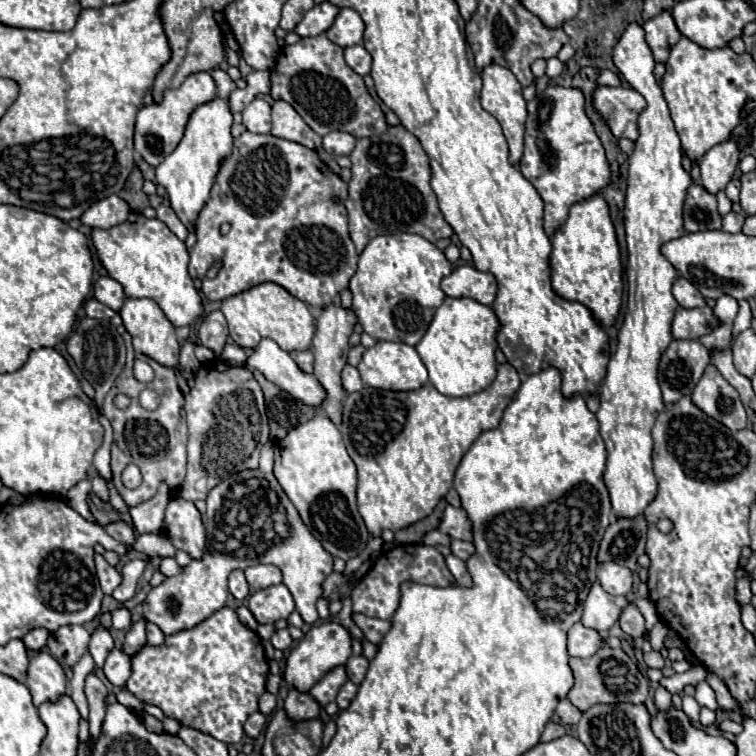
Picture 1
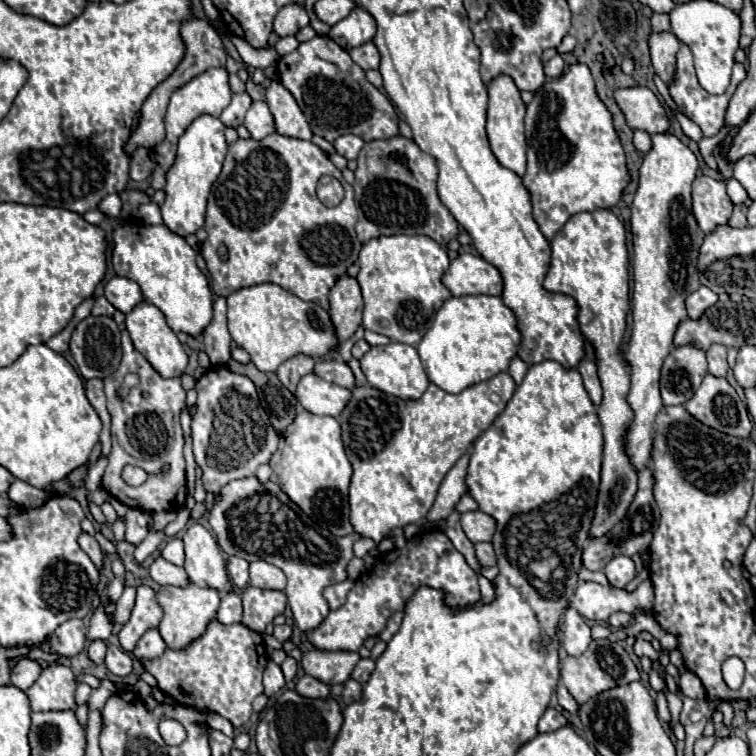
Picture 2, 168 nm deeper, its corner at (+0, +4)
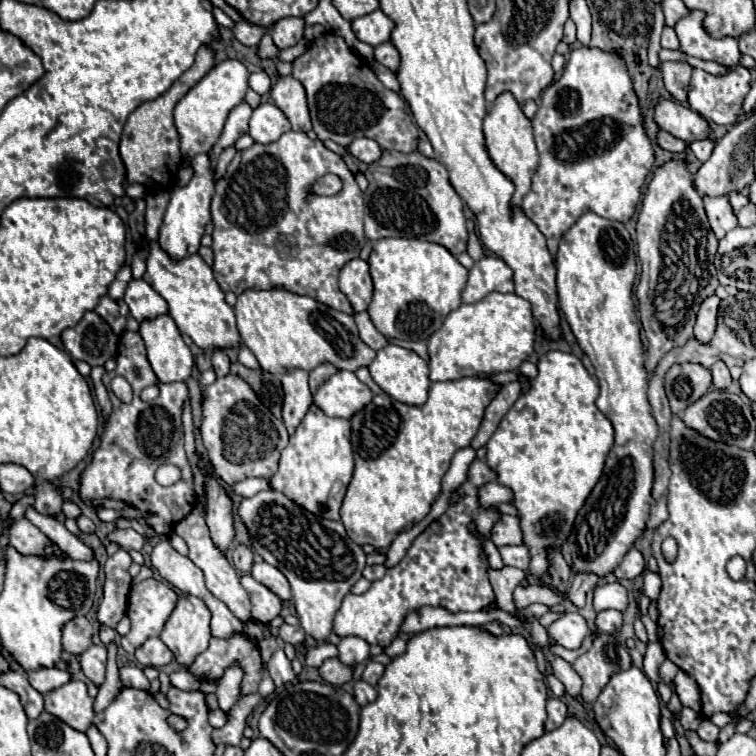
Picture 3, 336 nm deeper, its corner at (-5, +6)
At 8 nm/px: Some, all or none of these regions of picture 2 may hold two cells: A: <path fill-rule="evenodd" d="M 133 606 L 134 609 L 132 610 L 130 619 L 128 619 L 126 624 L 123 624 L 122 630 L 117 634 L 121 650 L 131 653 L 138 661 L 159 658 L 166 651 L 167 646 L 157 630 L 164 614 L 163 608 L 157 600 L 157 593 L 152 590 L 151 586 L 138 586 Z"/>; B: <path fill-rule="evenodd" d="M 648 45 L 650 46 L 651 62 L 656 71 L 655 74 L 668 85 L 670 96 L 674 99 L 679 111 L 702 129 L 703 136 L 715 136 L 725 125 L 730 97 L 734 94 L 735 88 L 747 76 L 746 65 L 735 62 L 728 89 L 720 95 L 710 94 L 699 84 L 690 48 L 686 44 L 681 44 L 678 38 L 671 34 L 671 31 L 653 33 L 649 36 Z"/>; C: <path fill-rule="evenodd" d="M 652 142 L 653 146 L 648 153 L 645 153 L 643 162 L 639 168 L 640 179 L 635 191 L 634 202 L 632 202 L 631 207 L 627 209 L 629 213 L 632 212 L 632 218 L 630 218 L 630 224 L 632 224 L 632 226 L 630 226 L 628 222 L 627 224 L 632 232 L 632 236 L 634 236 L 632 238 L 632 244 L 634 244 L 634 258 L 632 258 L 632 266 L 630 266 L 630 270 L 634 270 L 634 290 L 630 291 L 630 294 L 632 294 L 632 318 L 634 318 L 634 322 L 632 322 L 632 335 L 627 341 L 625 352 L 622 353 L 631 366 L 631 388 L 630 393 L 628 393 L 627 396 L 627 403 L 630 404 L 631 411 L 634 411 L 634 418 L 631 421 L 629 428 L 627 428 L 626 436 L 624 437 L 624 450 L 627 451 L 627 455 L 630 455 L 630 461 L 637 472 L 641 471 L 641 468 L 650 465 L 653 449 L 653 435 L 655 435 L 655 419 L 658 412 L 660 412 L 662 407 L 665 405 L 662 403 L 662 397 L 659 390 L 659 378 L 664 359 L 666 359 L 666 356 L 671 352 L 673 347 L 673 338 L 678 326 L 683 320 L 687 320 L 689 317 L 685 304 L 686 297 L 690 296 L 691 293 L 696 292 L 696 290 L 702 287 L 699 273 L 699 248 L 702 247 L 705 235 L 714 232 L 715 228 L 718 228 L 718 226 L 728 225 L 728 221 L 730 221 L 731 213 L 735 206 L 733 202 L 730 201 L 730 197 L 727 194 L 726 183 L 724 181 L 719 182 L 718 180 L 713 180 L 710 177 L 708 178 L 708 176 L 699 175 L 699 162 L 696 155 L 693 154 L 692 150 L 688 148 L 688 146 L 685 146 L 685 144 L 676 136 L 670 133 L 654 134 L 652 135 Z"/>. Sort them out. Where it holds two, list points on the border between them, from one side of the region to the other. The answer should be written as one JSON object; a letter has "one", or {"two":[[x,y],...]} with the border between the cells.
{"A":{"two":[[156,629],[148,629],[137,640],[131,653]]},"B":{"two":[[681,44],[676,52],[676,68],[669,85]]},"C":{"two":[[698,174],[691,182],[690,196],[692,199],[692,213],[698,228],[704,235]]}}

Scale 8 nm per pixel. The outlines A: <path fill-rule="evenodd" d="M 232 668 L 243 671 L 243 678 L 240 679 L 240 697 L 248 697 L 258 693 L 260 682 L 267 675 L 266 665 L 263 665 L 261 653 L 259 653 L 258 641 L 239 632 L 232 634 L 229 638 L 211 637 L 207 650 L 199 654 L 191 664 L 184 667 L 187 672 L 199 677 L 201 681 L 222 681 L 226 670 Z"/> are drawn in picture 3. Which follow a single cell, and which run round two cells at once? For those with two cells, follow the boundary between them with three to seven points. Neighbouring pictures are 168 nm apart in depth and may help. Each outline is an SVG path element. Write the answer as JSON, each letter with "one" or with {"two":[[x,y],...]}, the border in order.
{"A":"one"}

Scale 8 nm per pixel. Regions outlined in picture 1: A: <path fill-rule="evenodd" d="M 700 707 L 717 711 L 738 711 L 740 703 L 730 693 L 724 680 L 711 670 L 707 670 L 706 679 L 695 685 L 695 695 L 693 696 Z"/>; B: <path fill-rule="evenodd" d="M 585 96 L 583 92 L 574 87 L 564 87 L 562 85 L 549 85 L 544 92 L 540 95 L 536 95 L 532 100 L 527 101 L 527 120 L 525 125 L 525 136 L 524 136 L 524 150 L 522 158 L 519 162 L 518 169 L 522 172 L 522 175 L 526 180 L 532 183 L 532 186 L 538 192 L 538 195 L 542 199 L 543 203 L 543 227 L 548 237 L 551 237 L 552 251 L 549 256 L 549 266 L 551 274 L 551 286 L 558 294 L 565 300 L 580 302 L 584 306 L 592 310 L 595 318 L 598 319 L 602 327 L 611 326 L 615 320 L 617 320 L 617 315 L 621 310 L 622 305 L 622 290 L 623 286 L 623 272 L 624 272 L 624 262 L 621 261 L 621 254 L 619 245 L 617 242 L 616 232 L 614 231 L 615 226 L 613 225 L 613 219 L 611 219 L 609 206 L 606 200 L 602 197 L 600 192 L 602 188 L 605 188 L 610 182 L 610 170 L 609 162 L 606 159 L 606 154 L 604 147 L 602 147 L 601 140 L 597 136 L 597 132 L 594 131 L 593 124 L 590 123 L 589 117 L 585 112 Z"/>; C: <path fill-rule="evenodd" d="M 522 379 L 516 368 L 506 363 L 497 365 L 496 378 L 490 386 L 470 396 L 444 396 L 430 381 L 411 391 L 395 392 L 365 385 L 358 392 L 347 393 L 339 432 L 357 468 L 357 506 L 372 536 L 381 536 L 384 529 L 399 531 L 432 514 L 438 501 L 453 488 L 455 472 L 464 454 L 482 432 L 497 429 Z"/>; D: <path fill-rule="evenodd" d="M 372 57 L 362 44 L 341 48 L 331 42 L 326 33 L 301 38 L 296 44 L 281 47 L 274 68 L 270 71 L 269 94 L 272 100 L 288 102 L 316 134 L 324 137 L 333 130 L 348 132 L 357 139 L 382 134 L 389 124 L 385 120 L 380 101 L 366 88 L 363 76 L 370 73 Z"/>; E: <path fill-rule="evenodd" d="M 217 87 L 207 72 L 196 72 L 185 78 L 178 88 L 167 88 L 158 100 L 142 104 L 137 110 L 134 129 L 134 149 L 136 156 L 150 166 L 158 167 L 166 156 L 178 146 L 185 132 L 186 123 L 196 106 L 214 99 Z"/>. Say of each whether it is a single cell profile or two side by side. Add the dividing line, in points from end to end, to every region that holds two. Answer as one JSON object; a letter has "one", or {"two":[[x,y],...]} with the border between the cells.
{"A":{"two":[[705,680],[714,693],[719,708]]},"B":{"two":[[599,192],[574,203],[569,208],[565,220],[553,232],[551,237]]},"C":"one","D":{"two":[[343,49],[343,60],[362,76]]},"E":"one"}

